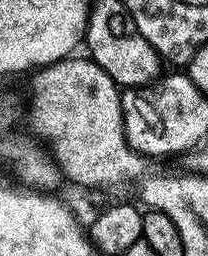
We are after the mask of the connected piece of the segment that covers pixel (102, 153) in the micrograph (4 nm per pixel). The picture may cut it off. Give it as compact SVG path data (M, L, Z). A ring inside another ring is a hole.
M79 56L44 65L30 78L35 92L35 125L51 145L83 145L58 154L57 166L64 178L67 176L73 184L87 189L93 188L95 181L99 185L115 185L119 181L119 165L127 161L123 154L123 149L128 148L123 126L123 94L95 61Z

